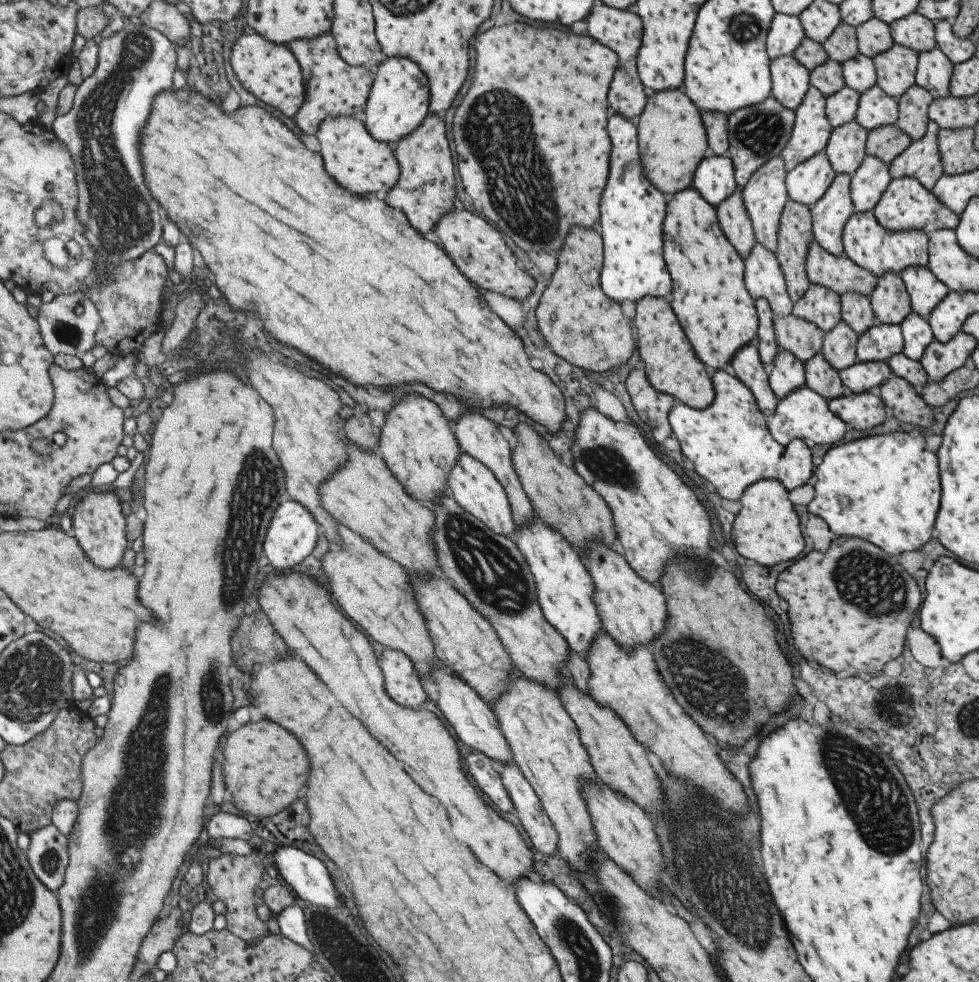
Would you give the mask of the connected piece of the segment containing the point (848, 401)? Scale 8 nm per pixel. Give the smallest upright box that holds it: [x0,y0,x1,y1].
[826,392,884,432]

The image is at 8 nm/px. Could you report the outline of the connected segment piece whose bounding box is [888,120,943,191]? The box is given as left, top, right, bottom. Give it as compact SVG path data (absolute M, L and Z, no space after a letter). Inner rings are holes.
M928 120L924 135L910 141L909 146L888 164L890 178L913 177L923 188L931 191L943 174L936 143L938 131L935 122Z

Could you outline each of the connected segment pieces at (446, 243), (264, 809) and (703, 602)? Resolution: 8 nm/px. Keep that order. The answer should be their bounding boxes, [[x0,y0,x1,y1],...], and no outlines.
[[433,209,535,301],[221,720,309,816],[647,556,797,748]]

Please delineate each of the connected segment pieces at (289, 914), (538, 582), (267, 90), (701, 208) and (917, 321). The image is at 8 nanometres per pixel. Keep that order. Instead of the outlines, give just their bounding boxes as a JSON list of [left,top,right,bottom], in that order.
[[276,904,318,958],[515,516,602,661],[227,33,304,117],[662,186,759,369],[898,311,934,361]]

